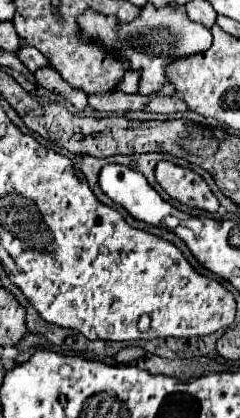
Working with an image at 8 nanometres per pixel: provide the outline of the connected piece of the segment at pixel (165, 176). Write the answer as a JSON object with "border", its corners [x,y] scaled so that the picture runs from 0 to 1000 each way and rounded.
{"border":[[[658,388],[650,397],[650,435],[742,483],[792,493],[792,498],[833,498],[858,507],[900,507],[908,502],[908,478],[867,450],[858,431],[783,402],[733,397],[717,388]]]}

